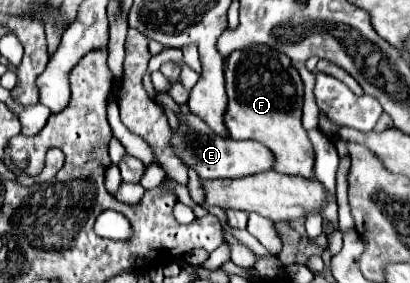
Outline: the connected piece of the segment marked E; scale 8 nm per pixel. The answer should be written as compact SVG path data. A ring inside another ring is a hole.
M179 105L183 119L179 121L177 131L171 133L171 147L175 155L191 169L197 171L201 179L227 179L227 177L245 177L255 175L257 171L269 171L273 167L273 155L269 149L257 141L235 141L223 135L217 135L201 117L189 111L189 105Z

